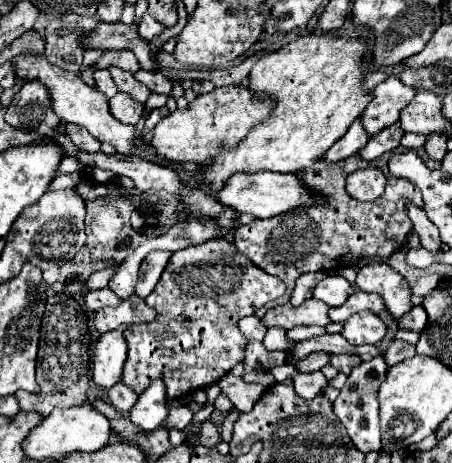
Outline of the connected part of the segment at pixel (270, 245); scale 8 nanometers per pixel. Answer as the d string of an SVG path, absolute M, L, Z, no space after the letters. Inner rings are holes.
M352 155L340 163L328 163L326 159L318 159L312 167L300 171L298 179L302 179L312 189L324 191L328 205L294 209L286 215L278 215L272 219L256 219L250 225L240 225L234 231L236 249L240 249L240 253L244 253L256 267L264 269L270 275L280 277L286 285L286 293L282 299L256 311L258 319L262 319L270 307L284 305L290 301L294 283L302 273L334 271L340 267L348 267L354 261L370 255L390 257L394 251L398 251L404 245L406 235L412 231L412 221L406 217L406 201L412 201L414 205L422 207L422 195L420 189L408 179L396 179L394 175L390 175L386 163L388 163L388 155L376 159L374 163L362 161L358 155ZM372 165L384 171L388 179L388 189L374 203L360 203L346 193L344 183L346 177L356 169L364 169Z

